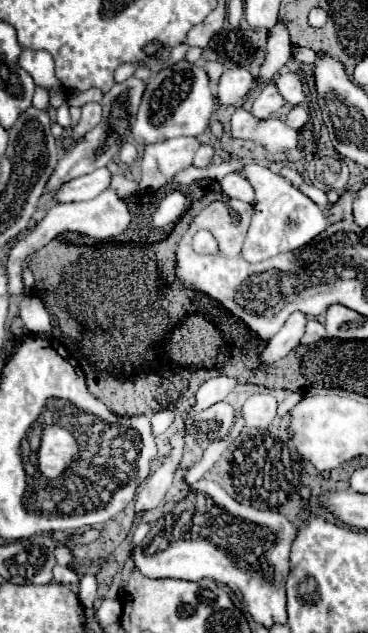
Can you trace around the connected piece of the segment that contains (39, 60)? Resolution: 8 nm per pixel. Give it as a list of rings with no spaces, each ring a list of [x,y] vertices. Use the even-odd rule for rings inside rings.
[[[29,49],[21,51],[19,67],[23,67],[35,79],[35,85],[49,91],[53,107],[61,107],[67,101],[67,97],[59,89],[59,81],[55,77],[53,57],[47,51],[29,51]]]

